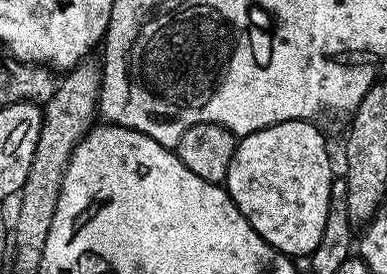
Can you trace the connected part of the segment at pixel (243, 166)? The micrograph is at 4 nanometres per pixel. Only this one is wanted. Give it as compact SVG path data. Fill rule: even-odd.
M298 119L297 121L281 121L277 125L269 125L265 129L261 129L252 135L244 135L236 142L235 152L233 153L233 161L229 165L229 173L227 174L226 188L231 194L231 200L237 205L237 209L241 209L241 213L249 221L249 225L253 225L253 229L260 237L264 239L269 246L277 248L282 255L288 257L296 257L295 255L303 255L310 257L313 249L317 249L317 241L321 241L321 233L325 229L325 217L329 217L329 197L331 196L331 180L333 172L331 172L331 155L327 152L327 139L321 132L315 128L314 122Z

